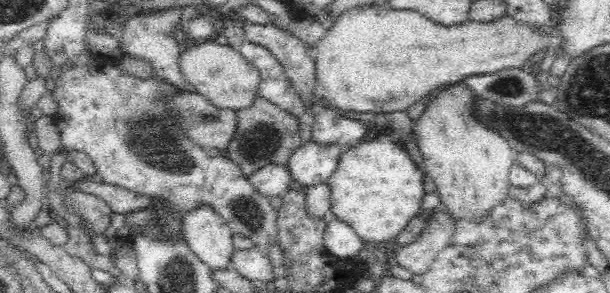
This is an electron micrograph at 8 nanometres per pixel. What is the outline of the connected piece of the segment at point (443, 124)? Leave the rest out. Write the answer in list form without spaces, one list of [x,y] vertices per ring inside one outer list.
[[[454,83],[452,88],[442,91],[440,96],[426,104],[424,112],[414,121],[412,128],[416,135],[416,144],[424,157],[424,167],[436,185],[440,210],[456,223],[480,223],[483,219],[488,219],[496,206],[502,205],[509,198],[511,188],[509,173],[515,162],[514,151],[498,132],[482,126],[474,118],[471,106],[476,95],[474,90]]]

